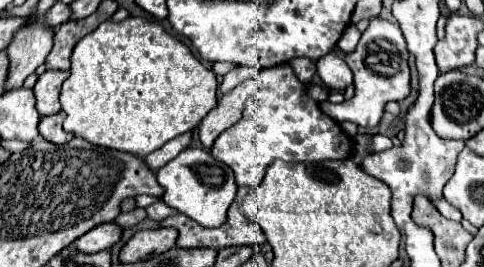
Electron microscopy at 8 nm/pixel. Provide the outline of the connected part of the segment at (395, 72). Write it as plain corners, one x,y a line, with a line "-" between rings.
381,17
371,19
369,29
363,33
357,49
351,55
345,55
341,49
333,51
343,57
355,75
355,97
342,103
329,101
319,103
321,110
337,121
353,121
359,127
375,127
383,117
385,105
389,101
403,101
411,93
411,71
407,65
407,47
401,35
401,29

